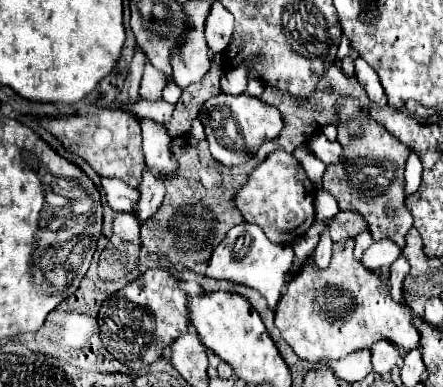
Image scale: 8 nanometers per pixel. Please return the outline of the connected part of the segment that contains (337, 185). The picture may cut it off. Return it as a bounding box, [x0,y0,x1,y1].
[322,99,412,247]

